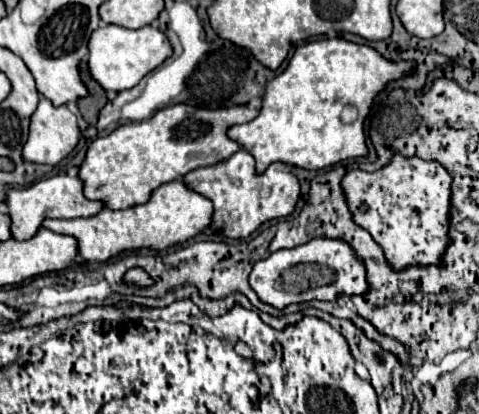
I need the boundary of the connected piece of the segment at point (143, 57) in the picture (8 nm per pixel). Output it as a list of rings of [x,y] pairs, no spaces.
[[[105,24],[91,34],[89,40],[89,72],[105,92],[123,92],[133,88],[145,74],[163,64],[173,48],[159,28],[143,26],[137,30]]]

